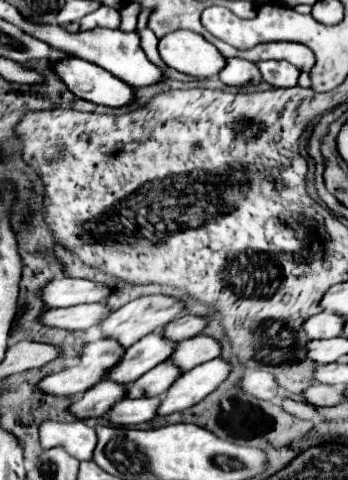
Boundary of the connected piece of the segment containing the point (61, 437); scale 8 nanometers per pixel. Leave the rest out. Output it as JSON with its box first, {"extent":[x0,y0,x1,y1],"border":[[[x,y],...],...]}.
{"extent":[38,419,96,461],"border":[[[44,419],[38,431],[40,431],[40,443],[44,449],[62,445],[78,461],[92,459],[92,451],[96,447],[96,433],[84,421],[62,423],[54,419]]]}

